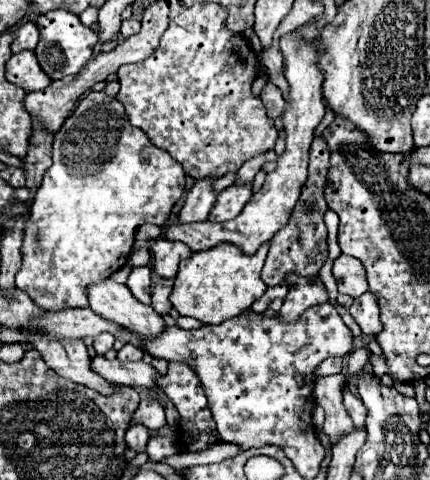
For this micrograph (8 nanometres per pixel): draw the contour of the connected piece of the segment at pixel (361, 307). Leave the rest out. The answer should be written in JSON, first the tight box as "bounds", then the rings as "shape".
{"bounds":[349,292,383,336],"shape":[[[365,292],[363,296],[355,298],[353,306],[349,308],[353,320],[359,324],[365,336],[377,336],[383,330],[383,324],[379,320],[379,308],[377,298],[371,296],[371,292]]]}

